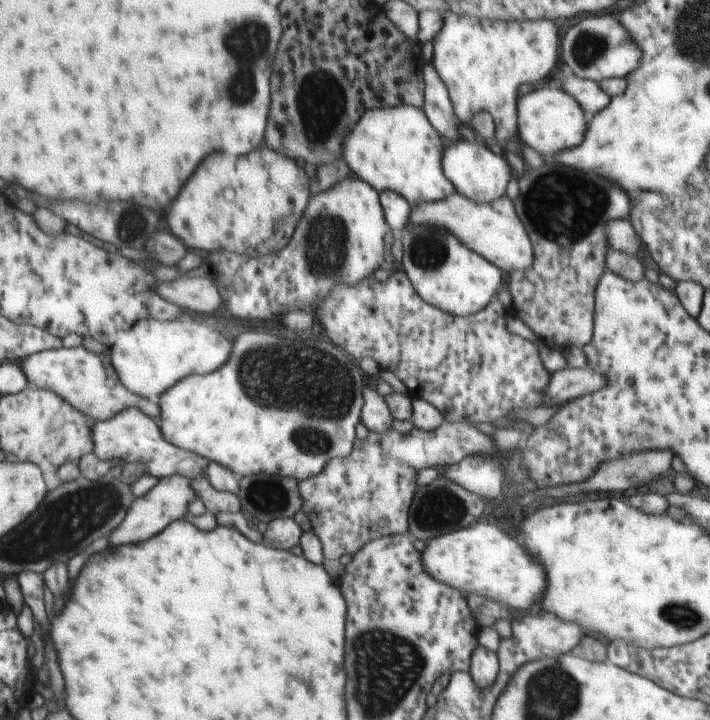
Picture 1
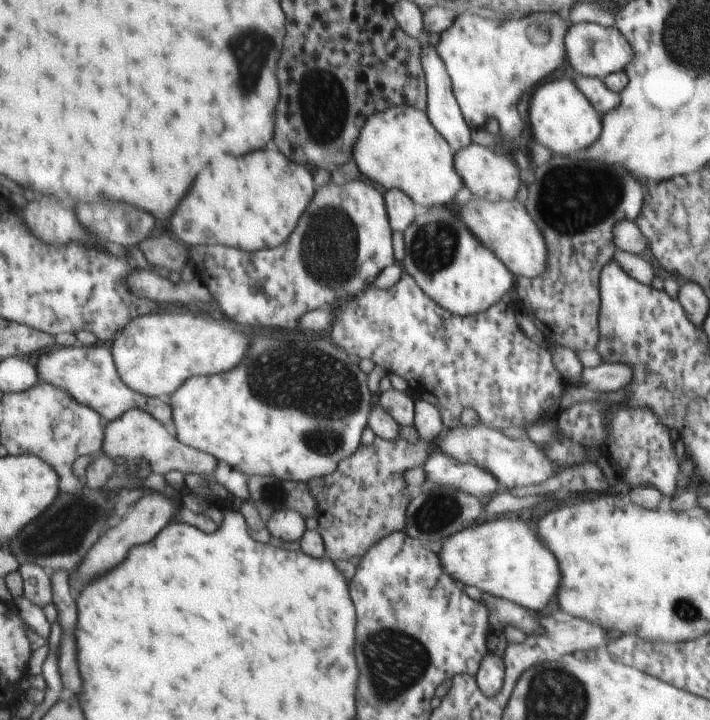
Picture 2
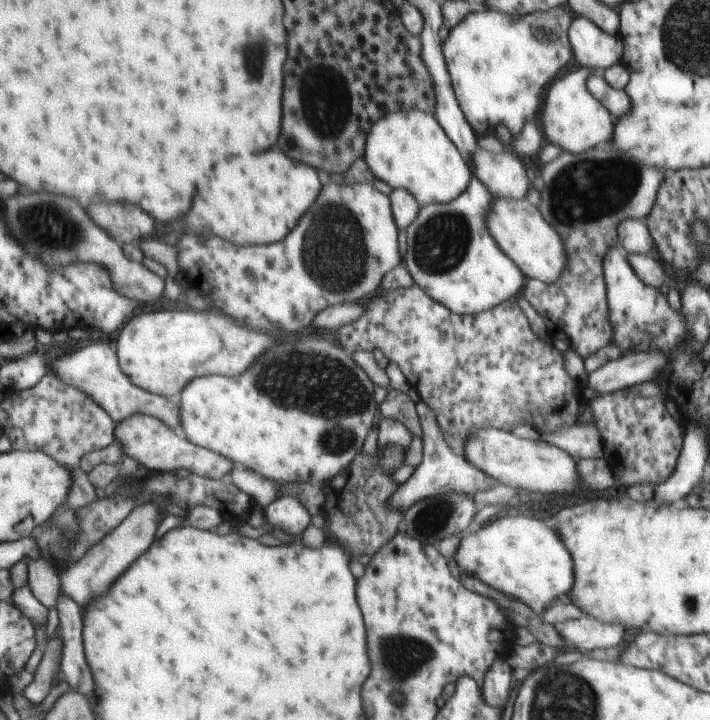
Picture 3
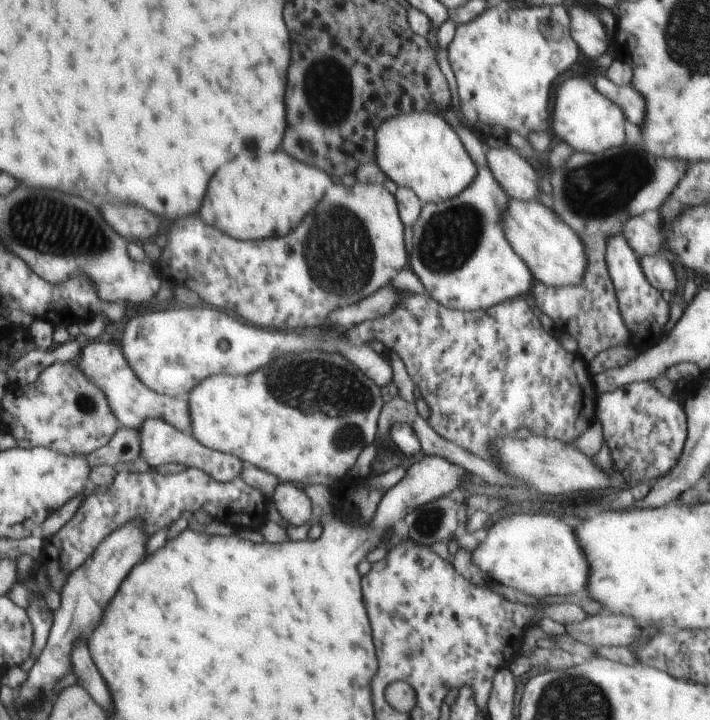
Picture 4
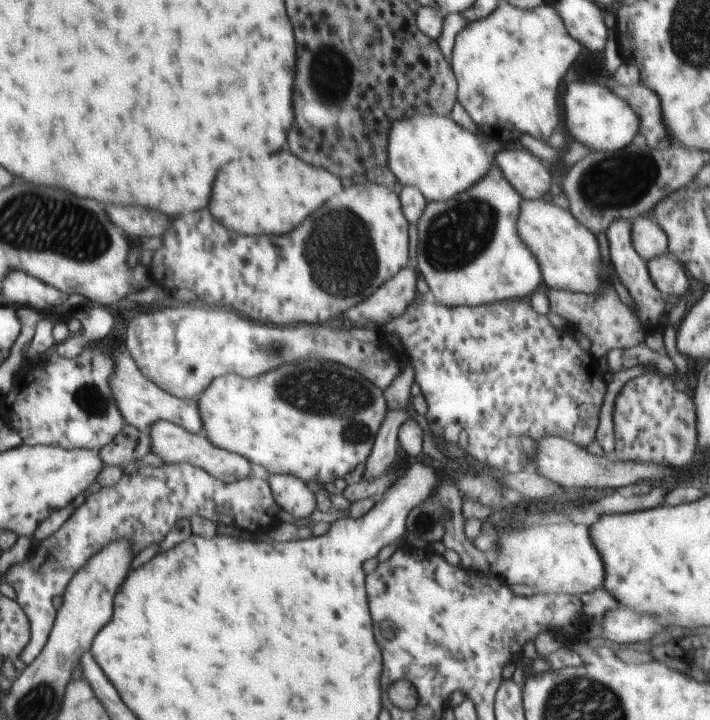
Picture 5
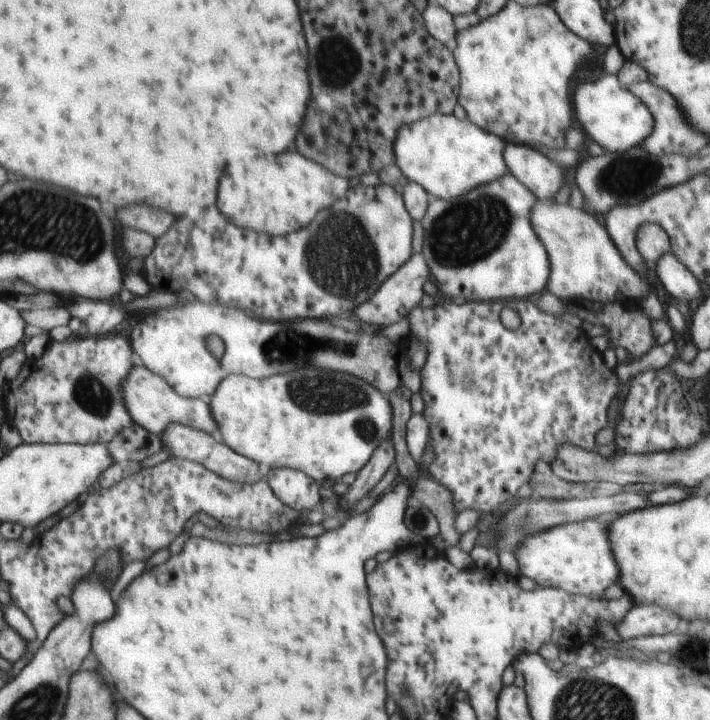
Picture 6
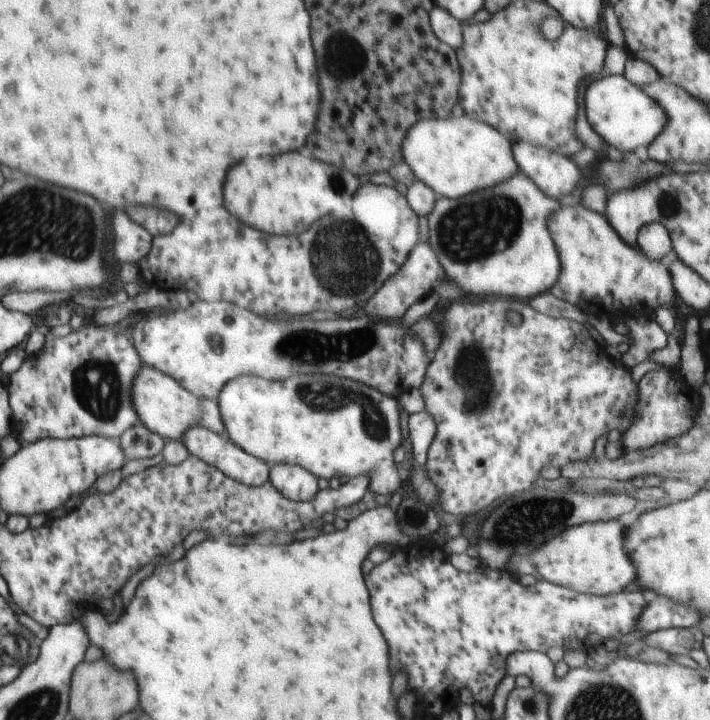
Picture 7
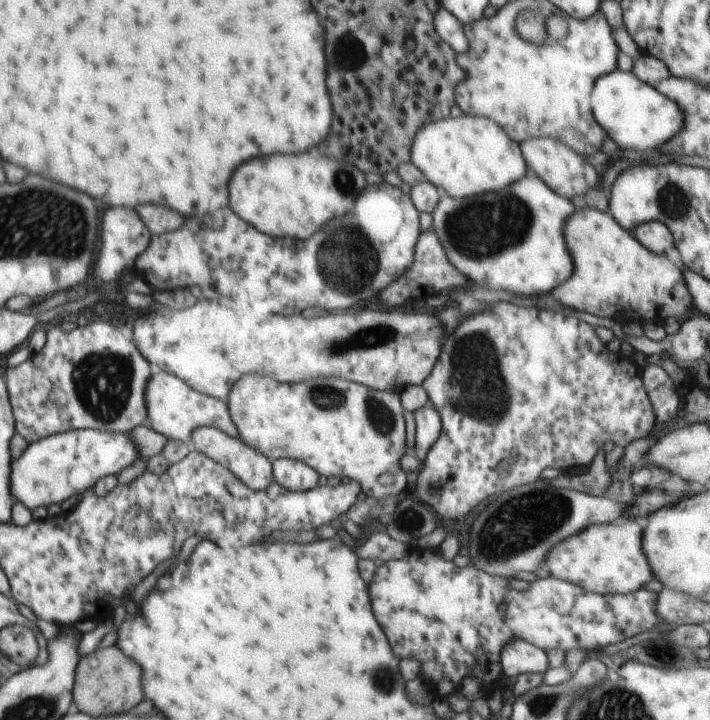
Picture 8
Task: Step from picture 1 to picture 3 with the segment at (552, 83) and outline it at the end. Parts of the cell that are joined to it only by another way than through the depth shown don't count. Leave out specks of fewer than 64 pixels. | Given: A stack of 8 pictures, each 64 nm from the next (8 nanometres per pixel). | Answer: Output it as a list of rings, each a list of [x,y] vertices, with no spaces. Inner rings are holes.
[[[592,66],[580,67],[579,70],[566,74],[564,78],[558,78],[550,86],[542,112],[546,142],[555,144],[554,146],[560,147],[565,153],[572,154],[589,152],[613,142],[617,117],[612,115],[609,108],[599,102],[587,88],[587,81],[591,75],[604,78],[604,72],[604,69],[594,69]]]

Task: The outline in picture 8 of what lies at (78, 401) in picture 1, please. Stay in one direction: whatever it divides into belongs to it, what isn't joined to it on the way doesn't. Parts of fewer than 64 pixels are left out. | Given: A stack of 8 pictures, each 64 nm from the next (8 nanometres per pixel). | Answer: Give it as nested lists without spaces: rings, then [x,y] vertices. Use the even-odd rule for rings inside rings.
[[[154,366],[150,384],[147,386],[147,421],[154,432],[162,434],[168,440],[180,440],[190,445],[192,434],[201,427],[217,428],[228,436],[236,437],[236,425],[232,422],[226,401],[200,394],[188,386],[181,378],[160,370]]]

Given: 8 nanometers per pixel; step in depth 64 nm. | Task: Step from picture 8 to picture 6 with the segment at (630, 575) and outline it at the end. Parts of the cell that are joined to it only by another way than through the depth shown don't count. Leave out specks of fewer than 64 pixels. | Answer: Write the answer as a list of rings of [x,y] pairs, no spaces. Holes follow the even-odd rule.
[[[604,518],[550,525],[544,532],[526,536],[513,552],[519,572],[512,580],[521,576],[530,578],[538,588],[557,588],[568,594],[601,597],[608,586],[620,580],[620,568],[612,554]]]

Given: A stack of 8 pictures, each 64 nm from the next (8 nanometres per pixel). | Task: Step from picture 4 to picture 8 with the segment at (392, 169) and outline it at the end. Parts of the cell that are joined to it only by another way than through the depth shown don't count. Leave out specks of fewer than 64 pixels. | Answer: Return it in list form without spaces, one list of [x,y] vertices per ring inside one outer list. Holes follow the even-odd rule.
[[[449,116],[438,122],[428,122],[426,126],[420,126],[420,130],[416,130],[416,134],[412,136],[408,152],[409,161],[420,170],[426,181],[433,184],[440,192],[457,199],[502,190],[524,178],[529,171],[526,160],[520,152],[519,143],[508,138],[504,128],[500,128],[496,122],[483,116]]]

